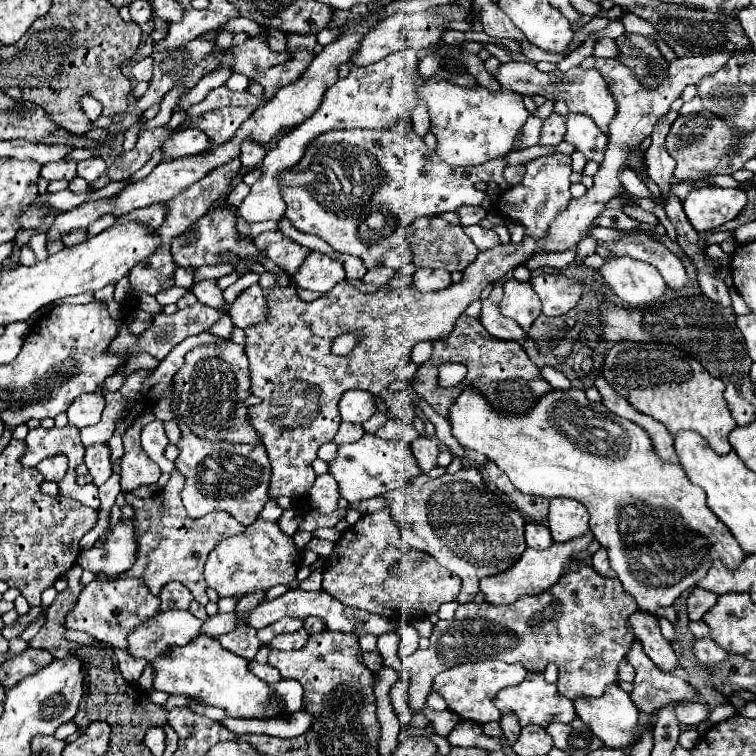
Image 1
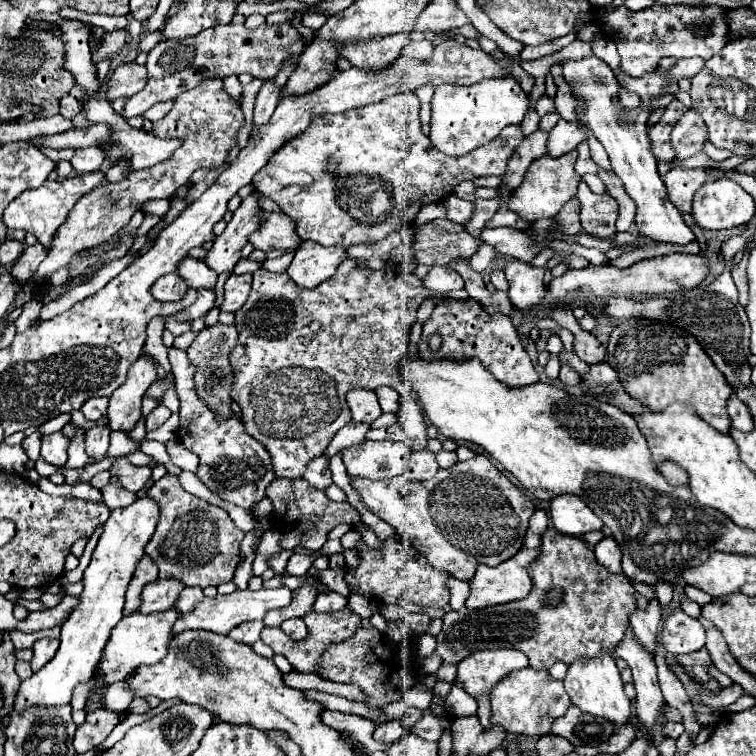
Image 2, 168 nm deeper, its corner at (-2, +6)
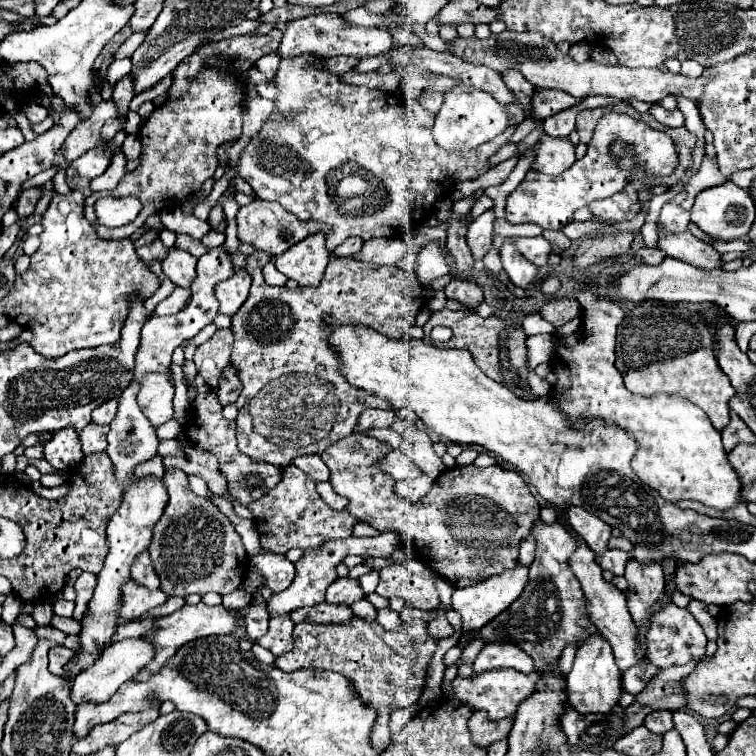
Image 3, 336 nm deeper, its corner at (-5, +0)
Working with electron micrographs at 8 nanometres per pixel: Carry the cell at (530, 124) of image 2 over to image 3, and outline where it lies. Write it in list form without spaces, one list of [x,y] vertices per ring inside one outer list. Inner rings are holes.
[[[506,143],[504,147],[500,147],[500,151],[494,153],[494,157],[490,159],[490,167],[498,165],[498,163],[502,163],[502,161],[506,161],[506,159],[510,159],[510,157],[516,153],[516,149],[518,149],[516,143]]]

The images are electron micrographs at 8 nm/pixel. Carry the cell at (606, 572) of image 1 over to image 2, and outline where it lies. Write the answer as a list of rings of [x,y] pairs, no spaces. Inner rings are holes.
[[[605,537],[595,545],[597,561],[611,573],[621,573],[621,551],[613,537]]]

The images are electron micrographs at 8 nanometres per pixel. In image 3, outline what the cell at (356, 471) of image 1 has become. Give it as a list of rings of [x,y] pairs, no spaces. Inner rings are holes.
[[[398,449],[390,451],[390,453],[378,463],[378,467],[380,467],[384,473],[392,475],[396,481],[414,479],[414,477],[422,475],[420,467],[416,467],[416,463],[414,463],[406,453],[402,453],[402,451],[398,451]]]

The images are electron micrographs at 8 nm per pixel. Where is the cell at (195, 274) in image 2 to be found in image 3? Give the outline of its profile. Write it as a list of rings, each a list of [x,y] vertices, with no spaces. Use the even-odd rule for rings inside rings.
[[[180,247],[168,249],[166,259],[162,261],[164,275],[178,287],[190,287],[196,277],[196,257]]]

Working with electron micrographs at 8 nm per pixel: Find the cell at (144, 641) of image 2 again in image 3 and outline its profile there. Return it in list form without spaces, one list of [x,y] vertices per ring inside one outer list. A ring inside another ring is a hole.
[[[140,637],[134,639],[124,639],[112,647],[108,647],[102,657],[98,657],[98,661],[94,661],[94,665],[90,665],[90,669],[84,669],[82,673],[78,673],[74,677],[72,689],[70,689],[70,699],[74,703],[104,703],[110,699],[110,695],[114,695],[118,691],[118,687],[126,681],[130,681],[144,665],[150,663],[150,659],[154,657],[154,649],[150,649],[150,645],[146,645],[146,641],[142,641]]]

